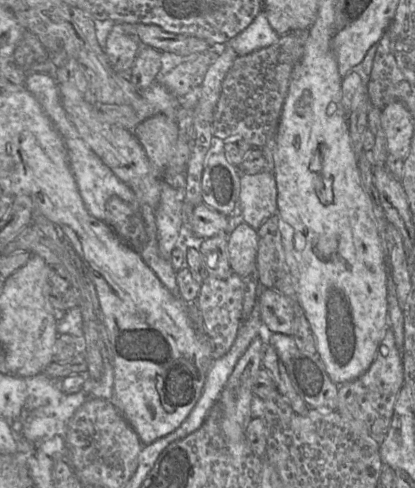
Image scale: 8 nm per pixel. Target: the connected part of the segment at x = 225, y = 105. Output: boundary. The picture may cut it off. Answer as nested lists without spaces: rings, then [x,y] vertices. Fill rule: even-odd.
[[[297,29],[279,37],[279,40],[266,48],[253,51],[244,56],[237,56],[227,72],[212,121],[214,138],[223,142],[245,141],[253,147],[262,148],[268,162],[267,170],[273,170],[273,153],[275,137],[280,121],[282,108],[286,99],[294,67],[300,62],[304,46],[309,36],[308,29]]]

